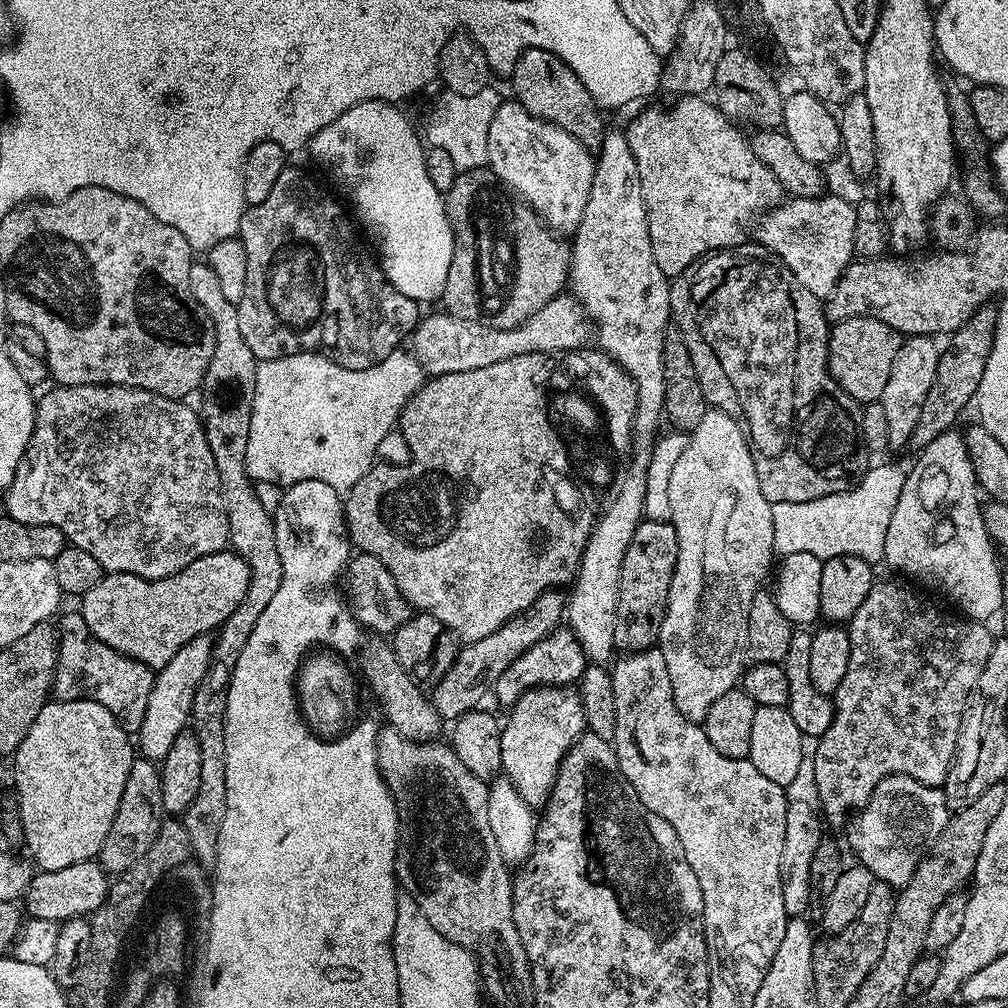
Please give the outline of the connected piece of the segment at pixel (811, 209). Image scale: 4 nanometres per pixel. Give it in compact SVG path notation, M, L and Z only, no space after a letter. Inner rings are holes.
M831 194L819 198L796 198L791 202L793 204L784 202L763 213L755 239L779 256L810 294L827 298L854 260L856 209L842 197Z

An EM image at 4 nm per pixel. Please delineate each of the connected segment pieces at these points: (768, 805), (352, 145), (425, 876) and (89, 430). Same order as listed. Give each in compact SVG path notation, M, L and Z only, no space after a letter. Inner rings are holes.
M659 647L647 648L644 652L630 652L619 657L611 665L612 689L614 690L614 710L616 711L616 739L614 751L618 771L627 780L637 798L641 800L648 811L658 814L658 818L664 818L674 826L674 834L678 834L678 842L682 842L682 850L686 854L686 862L690 862L690 870L694 870L694 878L698 878L698 886L702 886L702 902L704 903L704 937L708 952L736 952L734 948L728 948L742 942L752 942L752 960L746 958L746 978L752 978L752 993L758 994L758 986L762 986L762 978L782 942L782 934L786 934L786 926L789 922L788 911L782 902L782 842L786 838L786 810L789 806L789 798L786 788L775 782L770 782L761 771L756 770L748 758L735 760L726 758L710 746L710 738L706 738L703 727L699 723L690 721L678 710L678 706L672 697L670 686L670 674L666 674L666 662L662 658Z
M367 100L350 106L310 141L312 156L340 183L355 219L376 239L384 277L406 298L439 301L454 250L444 196L426 174L425 145L395 103Z
M391 726L377 731L376 761L380 777L394 798L400 823L396 843L396 879L399 887L414 902L418 902L422 914L426 914L438 934L476 957L476 967L487 995L489 992L500 1004L520 1004L523 1000L525 1003L532 994L532 971L526 950L518 938L518 926L514 926L513 877L498 850L498 844L494 842L490 818L486 815L489 785L461 763L451 745L440 742L419 742L404 737Z
M79 384L73 388L63 386L53 387L53 392L48 392L39 397L36 406L36 421L32 431L30 445L30 463L23 469L22 475L17 474L14 482L3 493L4 508L7 519L34 526L54 526L62 530L65 541L78 550L86 550L86 554L98 558L101 569L105 573L121 572L134 574L138 578L147 580L161 580L170 578L170 574L178 574L190 562L198 562L198 558L206 558L206 554L225 551L229 547L228 515L224 509L224 499L220 493L220 479L218 466L214 462L214 454L210 454L210 442L206 442L204 425L201 417L192 408L187 408L187 403L171 400L165 396L154 396L141 388L118 388L107 384ZM96 400L136 400L128 408L125 416L120 416L116 408L108 408L104 416L100 416L100 404ZM100 428L112 428L103 436Z

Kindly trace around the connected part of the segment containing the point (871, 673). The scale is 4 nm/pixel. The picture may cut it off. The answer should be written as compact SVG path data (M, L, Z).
M888 580L885 584L873 583L870 594L866 594L866 602L862 602L862 606L858 606L852 619L847 621L846 627L850 638L850 666L846 666L846 678L842 678L842 686L838 686L834 697L836 713L830 722L830 730L826 730L826 734L819 736L814 754L816 798L819 811L827 823L829 820L832 824L842 823L841 825L843 825L853 810L863 808L864 803L870 798L870 794L878 786L878 782L882 782L887 776L909 776L931 788L941 787L946 782L946 778L952 771L952 762L956 758L956 745L960 739L960 729L970 703L970 697L976 691L978 674L982 674L994 643L994 635L992 636L987 623L969 620L960 614L955 615L951 616L950 613L943 612L938 605L923 600L918 593L911 592L910 589Z

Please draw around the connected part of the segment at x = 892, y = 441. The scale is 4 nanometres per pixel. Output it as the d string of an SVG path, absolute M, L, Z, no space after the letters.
M910 336L901 343L898 354L894 354L894 366L890 366L890 378L886 378L886 390L882 390L878 401L882 410L886 410L889 449L907 449L914 426L918 426L922 402L926 402L930 382L934 382L940 361L941 349L936 348L934 341L932 336Z

